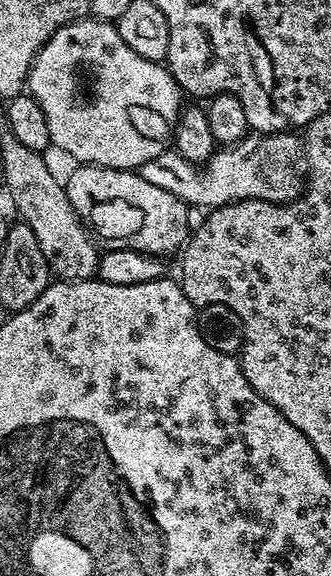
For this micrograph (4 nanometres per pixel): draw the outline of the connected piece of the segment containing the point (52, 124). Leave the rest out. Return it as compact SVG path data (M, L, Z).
M81 19L72 21L69 25L64 25L40 48L38 55L32 60L32 65L28 69L26 89L27 92L32 94L33 99L38 103L38 107L42 107L42 115L46 115L46 127L50 127L52 145L55 148L60 148L64 153L69 153L76 160L76 163L101 165L104 169L131 169L136 171L139 170L142 163L162 155L166 148L166 142L164 142L164 121L169 121L169 123L175 122L179 118L182 108L182 100L180 101L182 90L167 68L161 62L142 59L142 55L138 55L138 51L130 51L130 47L126 47L122 35L118 35L113 22L97 21L95 19Z

